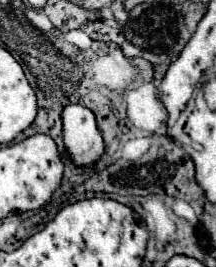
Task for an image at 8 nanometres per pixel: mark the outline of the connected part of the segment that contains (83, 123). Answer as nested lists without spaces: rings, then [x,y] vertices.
[[[71,104],[63,110],[63,140],[77,166],[89,166],[103,154],[103,138],[91,110]]]

